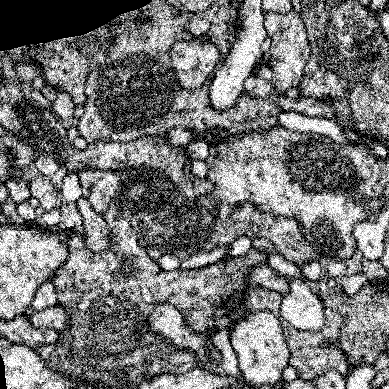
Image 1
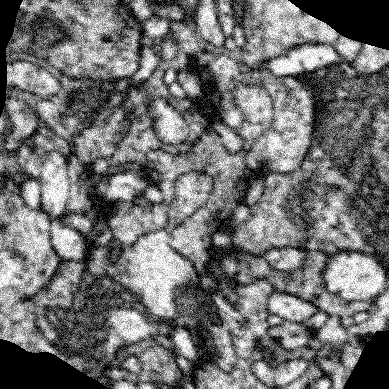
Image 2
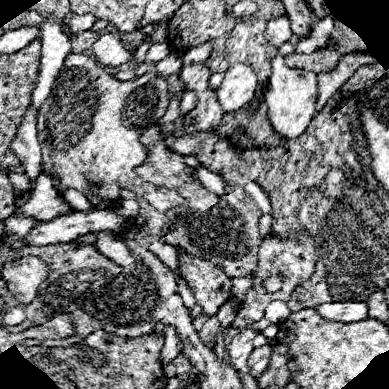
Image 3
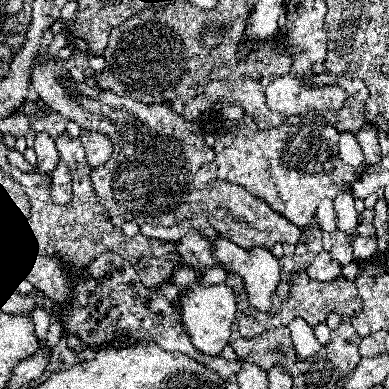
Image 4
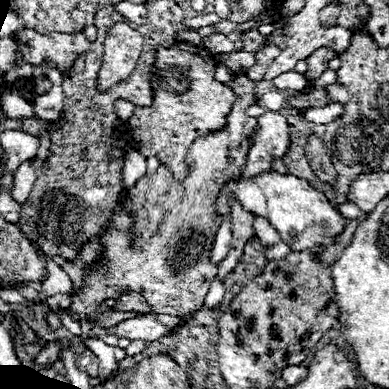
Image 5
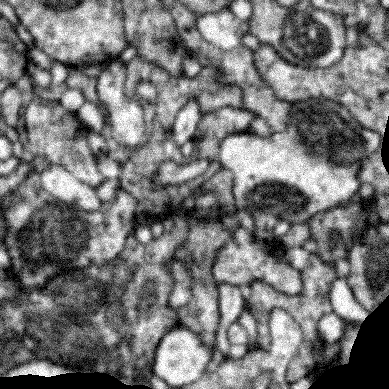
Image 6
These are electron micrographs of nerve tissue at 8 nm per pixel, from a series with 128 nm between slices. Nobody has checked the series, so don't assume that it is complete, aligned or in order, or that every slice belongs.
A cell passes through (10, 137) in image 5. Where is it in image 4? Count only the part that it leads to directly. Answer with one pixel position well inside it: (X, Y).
(203, 0)

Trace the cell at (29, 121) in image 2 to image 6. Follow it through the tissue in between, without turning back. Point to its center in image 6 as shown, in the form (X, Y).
(304, 37)

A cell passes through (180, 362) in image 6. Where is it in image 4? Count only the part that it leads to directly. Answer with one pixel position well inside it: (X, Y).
(209, 312)

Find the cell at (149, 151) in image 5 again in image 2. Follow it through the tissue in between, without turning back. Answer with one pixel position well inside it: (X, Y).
(156, 298)

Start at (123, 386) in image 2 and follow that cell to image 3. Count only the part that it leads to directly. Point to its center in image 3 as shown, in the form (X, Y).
(73, 21)

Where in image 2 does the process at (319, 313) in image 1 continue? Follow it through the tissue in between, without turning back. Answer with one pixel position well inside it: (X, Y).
(285, 307)

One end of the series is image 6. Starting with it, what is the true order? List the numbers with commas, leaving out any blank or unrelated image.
6, 2, 3, 1, 4, 5

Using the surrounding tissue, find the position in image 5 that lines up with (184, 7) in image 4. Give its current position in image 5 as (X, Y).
(14, 174)

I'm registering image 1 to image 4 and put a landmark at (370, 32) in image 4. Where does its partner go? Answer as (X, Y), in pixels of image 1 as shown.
(343, 44)

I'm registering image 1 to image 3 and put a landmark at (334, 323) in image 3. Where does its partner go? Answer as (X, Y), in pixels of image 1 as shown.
(45, 271)

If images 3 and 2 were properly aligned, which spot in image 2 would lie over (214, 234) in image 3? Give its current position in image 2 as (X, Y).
(192, 157)

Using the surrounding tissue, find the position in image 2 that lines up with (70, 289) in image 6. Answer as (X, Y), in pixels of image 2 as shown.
(343, 134)

